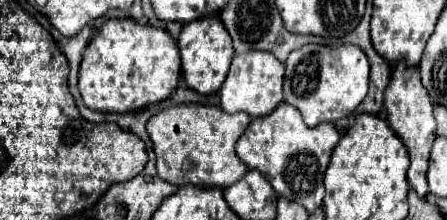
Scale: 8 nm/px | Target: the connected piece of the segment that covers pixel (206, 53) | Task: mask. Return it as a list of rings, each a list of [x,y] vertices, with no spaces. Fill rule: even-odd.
[[[214,16],[214,18],[202,18],[202,22],[184,24],[178,38],[178,48],[182,56],[182,74],[188,88],[196,90],[198,94],[218,92],[234,56],[230,34],[226,34],[226,28],[222,26],[220,18]]]

